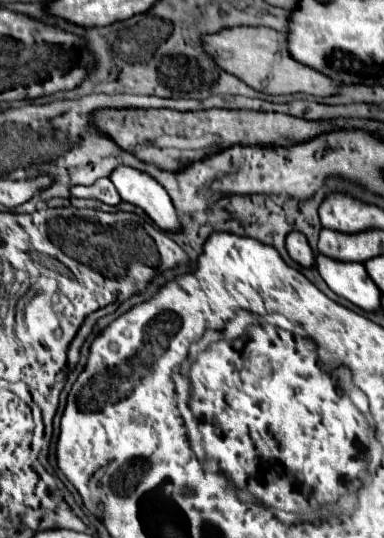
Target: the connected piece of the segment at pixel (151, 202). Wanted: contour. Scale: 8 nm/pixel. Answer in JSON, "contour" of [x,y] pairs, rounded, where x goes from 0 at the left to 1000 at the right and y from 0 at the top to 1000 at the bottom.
{"contour":[[[307,307],[307,314],[297,314],[286,325],[286,336],[297,340],[318,374],[370,385],[417,426],[458,429],[469,422],[469,407],[432,351],[411,344],[411,336],[401,336],[385,322],[333,307]]]}

